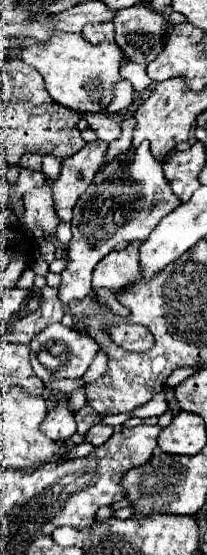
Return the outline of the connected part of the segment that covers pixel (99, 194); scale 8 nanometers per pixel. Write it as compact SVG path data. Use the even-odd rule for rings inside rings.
M146 141L134 151L132 163L126 161L128 155L122 153L102 173L96 173L94 181L74 207L68 265L62 271L60 285L60 301L64 301L64 305L70 305L76 299L84 299L92 293L92 271L98 261L114 251L116 243L148 239L162 217L182 205L182 201L172 193L170 185L166 185L162 163L152 157Z

